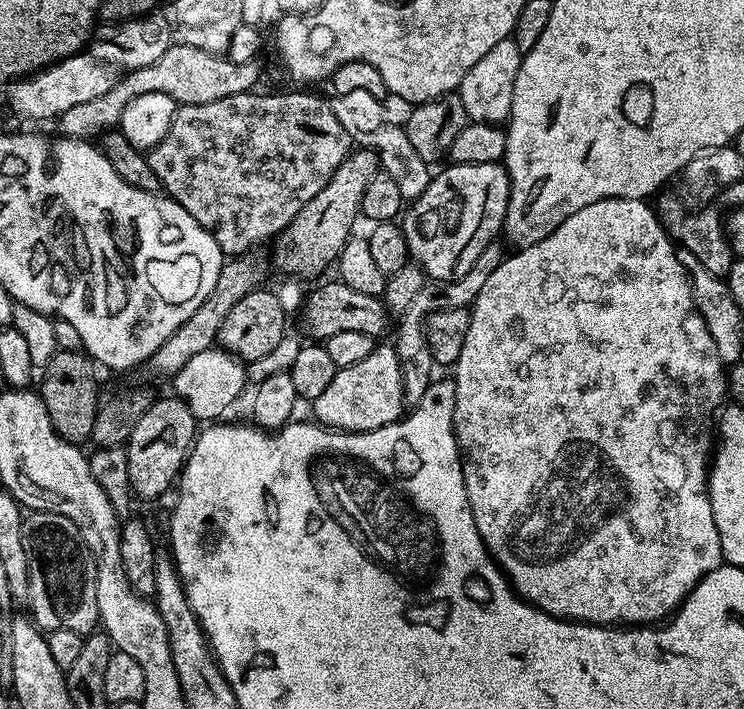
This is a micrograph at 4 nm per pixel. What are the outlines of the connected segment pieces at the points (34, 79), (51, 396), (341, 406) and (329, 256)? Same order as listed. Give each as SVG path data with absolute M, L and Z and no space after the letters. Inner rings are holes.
M81 50L75 56L63 56L55 64L49 64L13 83L7 89L6 95L12 99L11 111L25 121L48 120L55 121L56 117L66 114L73 106L81 102L91 102L94 98L102 98L106 90L110 90L118 79L117 69L109 64L98 62L87 51Z
M57 350L50 358L50 362L43 365L44 381L38 385L38 391L50 414L54 430L64 440L84 442L80 440L87 441L92 435L98 407L96 371L98 368L92 357L80 350L75 352Z
M380 342L362 362L336 369L323 394L311 401L315 423L338 432L369 432L392 424L405 415L404 387L398 354L391 343Z
M357 147L349 151L347 158L334 170L330 182L298 210L296 217L288 223L283 233L275 237L276 249L270 255L271 263L288 278L305 278L316 276L319 272L331 269L340 256L342 246L353 235L356 220L360 216L362 194L374 178L374 174L381 171L380 159L375 152L368 148Z

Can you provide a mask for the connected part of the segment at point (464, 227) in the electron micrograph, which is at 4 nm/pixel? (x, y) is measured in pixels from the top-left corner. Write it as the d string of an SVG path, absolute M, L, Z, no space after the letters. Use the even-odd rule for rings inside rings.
M449 163L433 175L422 194L407 205L402 227L409 257L428 280L457 280L474 266L478 254L501 235L510 198L503 163L466 166Z

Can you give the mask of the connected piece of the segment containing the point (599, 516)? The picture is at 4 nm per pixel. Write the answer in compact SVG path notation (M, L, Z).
M626 198L599 200L590 206L582 206L578 214L570 214L570 218L566 218L566 222L562 222L562 226L554 230L554 234L542 238L542 242L534 242L534 246L505 255L498 270L494 270L494 274L486 278L486 286L478 290L478 298L470 306L470 330L466 330L466 342L462 345L462 354L458 354L458 362L454 365L456 413L452 419L456 426L456 443L460 445L464 466L466 498L474 514L474 526L478 526L478 534L482 534L482 542L488 548L488 553L492 555L493 560L500 565L501 572L507 576L508 583L529 604L541 608L551 616L561 616L564 620L579 620L581 624L652 626L657 622L667 621L691 594L693 586L706 574L710 574L724 564L722 542L718 534L718 526L714 526L714 510L710 506L708 497L708 469L710 453L714 448L714 417L726 400L726 366L718 358L718 346L714 346L714 338L710 338L710 330L706 330L706 322L702 322L698 314L692 297L691 279L682 262L678 262L676 249L677 245L661 226L660 219L656 217L655 207L648 200Z

